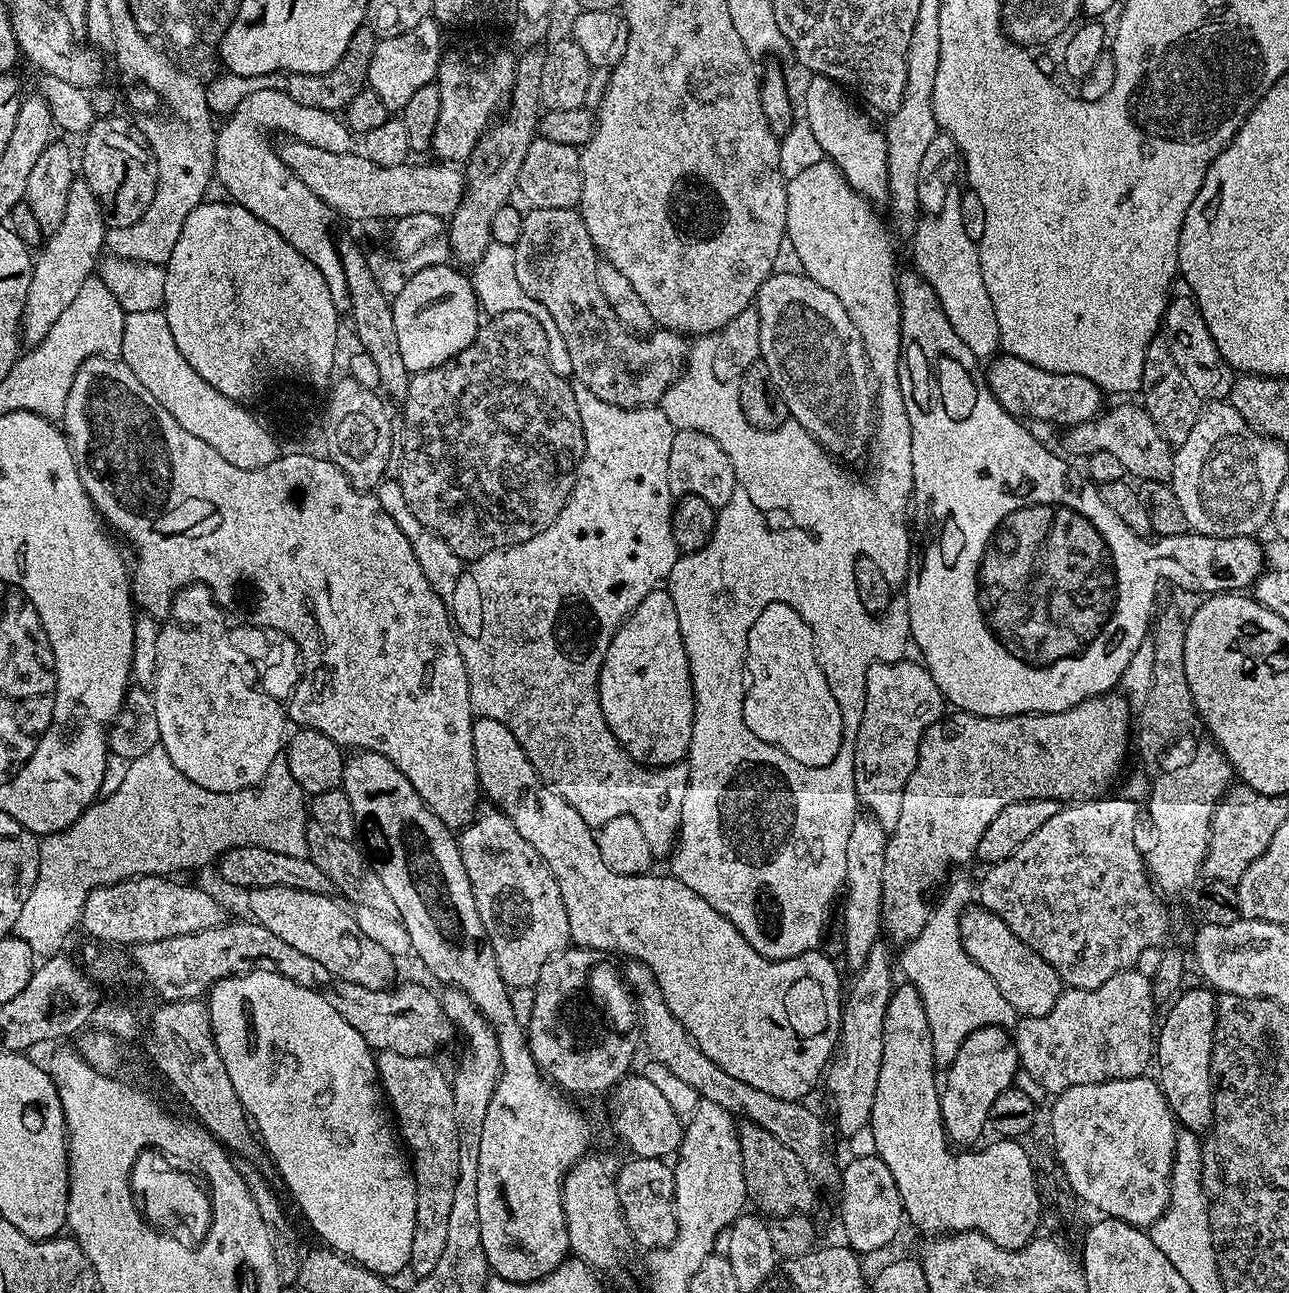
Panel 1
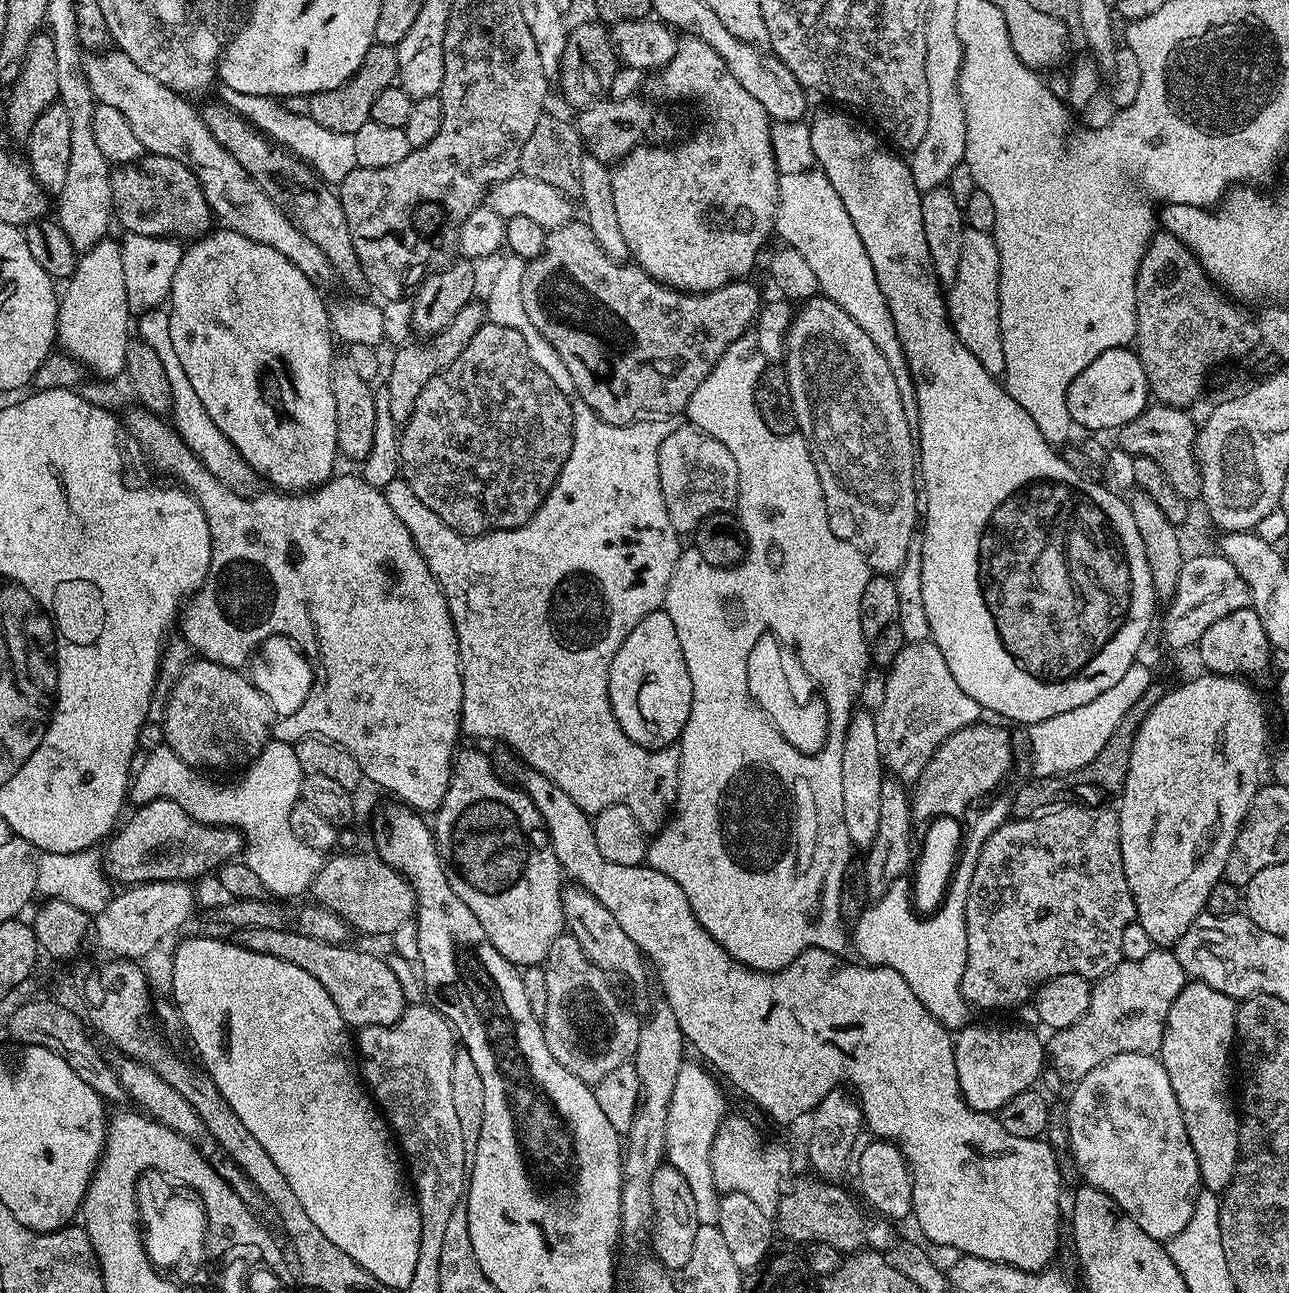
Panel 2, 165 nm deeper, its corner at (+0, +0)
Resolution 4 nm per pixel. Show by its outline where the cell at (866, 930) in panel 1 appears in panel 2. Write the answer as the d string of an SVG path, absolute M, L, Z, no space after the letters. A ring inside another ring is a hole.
M853 711L847 717L848 729L842 750L842 815L846 818L846 834L850 834L853 849L867 850L878 829L882 782L886 777L884 759L878 750L876 717L871 711Z

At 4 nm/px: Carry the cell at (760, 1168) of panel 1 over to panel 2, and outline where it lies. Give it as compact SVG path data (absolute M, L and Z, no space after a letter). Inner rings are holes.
M820 1178L811 1179L798 1181L792 1189L788 1188L781 1195L774 1215L779 1235L781 1232L784 1235L781 1237L800 1246L826 1242L841 1254L863 1249L866 1244L866 1223L864 1224L864 1212L860 1209L861 1201L855 1195L847 1196L839 1188L839 1183L825 1182Z

